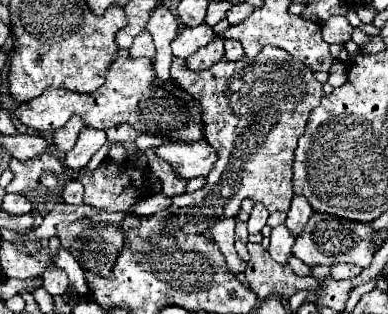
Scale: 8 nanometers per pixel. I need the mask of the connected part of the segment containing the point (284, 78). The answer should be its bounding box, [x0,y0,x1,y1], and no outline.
[56,46,324,276]

